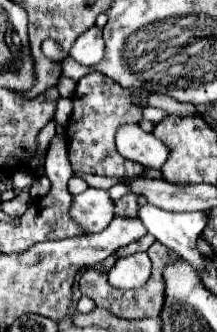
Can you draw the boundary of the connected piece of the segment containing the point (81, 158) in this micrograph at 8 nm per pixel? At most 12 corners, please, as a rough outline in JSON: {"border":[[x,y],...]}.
{"border":[[100,72],[80,78],[66,124],[76,174],[136,176],[118,154],[120,124],[140,122],[126,90]]}

